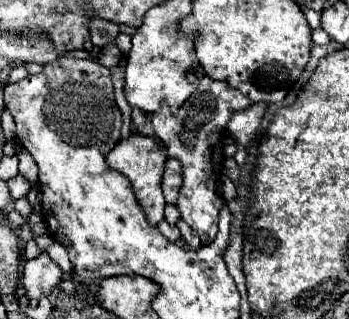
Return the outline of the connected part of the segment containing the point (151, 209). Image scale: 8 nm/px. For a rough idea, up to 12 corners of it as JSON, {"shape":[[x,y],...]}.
{"shape":[[127,136],[107,164],[129,178],[151,226],[163,220],[165,150]]}

